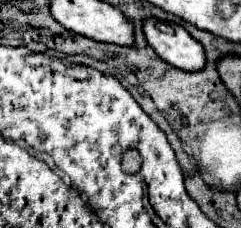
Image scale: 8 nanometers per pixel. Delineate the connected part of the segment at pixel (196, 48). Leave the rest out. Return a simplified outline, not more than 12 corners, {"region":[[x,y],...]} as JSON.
{"region":[[156,18],[144,34],[156,54],[186,72],[206,66],[204,46],[180,24]]}

